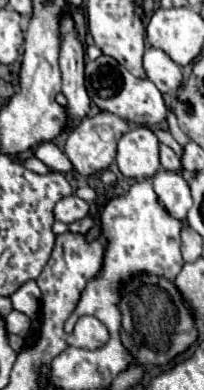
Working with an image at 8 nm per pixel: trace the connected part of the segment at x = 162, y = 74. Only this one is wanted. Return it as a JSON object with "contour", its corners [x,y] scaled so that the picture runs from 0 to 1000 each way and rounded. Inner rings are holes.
{"contour":[[[725,123],[706,133],[706,179],[794,241],[853,236],[892,215],[892,174],[843,159],[794,128]]]}

